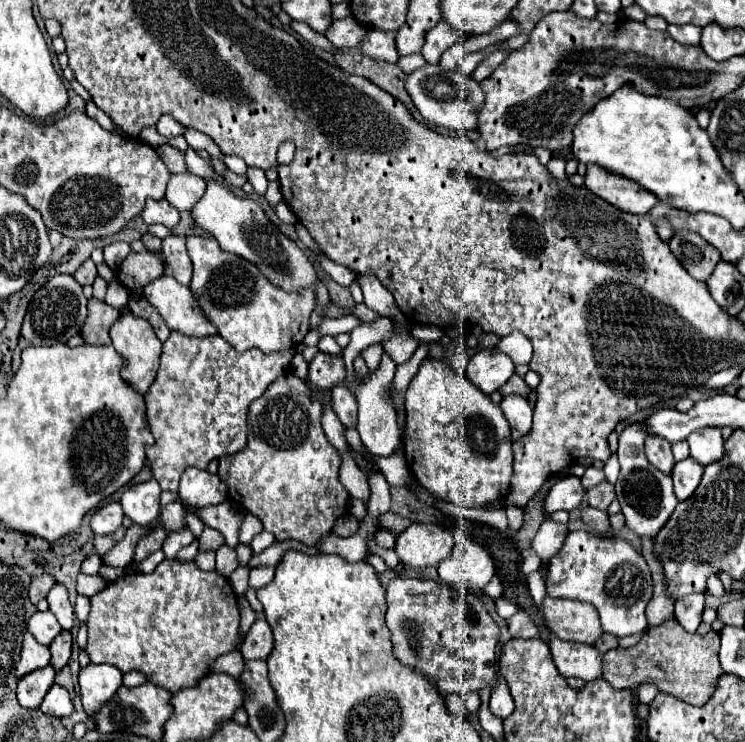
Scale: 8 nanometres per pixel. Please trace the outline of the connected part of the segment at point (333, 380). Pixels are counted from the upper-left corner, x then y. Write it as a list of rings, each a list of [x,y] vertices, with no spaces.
[[[319,351],[309,363],[309,379],[321,389],[331,389],[343,383],[345,375],[347,371],[345,371],[345,363],[341,357],[333,357],[333,355]]]

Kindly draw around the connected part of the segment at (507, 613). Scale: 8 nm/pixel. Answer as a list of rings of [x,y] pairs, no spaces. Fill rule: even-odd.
[[[499,597],[499,599],[495,599],[495,613],[497,613],[501,619],[509,619],[511,615],[517,613],[517,607],[515,607],[511,601]]]

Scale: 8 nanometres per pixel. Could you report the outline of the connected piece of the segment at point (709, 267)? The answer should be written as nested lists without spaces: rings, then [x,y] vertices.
[[[687,229],[675,231],[669,239],[669,247],[673,255],[681,261],[681,265],[687,269],[687,273],[697,281],[705,281],[709,273],[713,273],[717,261],[721,261],[719,251],[711,243]]]

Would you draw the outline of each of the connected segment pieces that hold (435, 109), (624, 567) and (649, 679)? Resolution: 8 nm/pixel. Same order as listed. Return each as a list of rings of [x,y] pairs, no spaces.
[[[423,65],[407,77],[407,91],[423,115],[425,123],[431,127],[449,127],[449,129],[477,129],[479,111],[485,103],[485,93],[481,85],[459,71],[445,71],[439,65]]]
[[[587,531],[569,533],[563,549],[549,561],[545,587],[553,597],[567,597],[595,605],[605,633],[625,637],[647,629],[645,607],[653,593],[651,571],[643,555],[617,535],[615,539],[607,539]]]
[[[675,617],[663,625],[651,627],[639,639],[639,657],[631,655],[629,649],[611,649],[603,655],[603,679],[615,689],[635,689],[641,683],[653,683],[659,691],[669,693],[689,705],[705,705],[713,695],[719,677],[725,673],[719,665],[719,633],[709,631],[707,635],[687,633]]]

